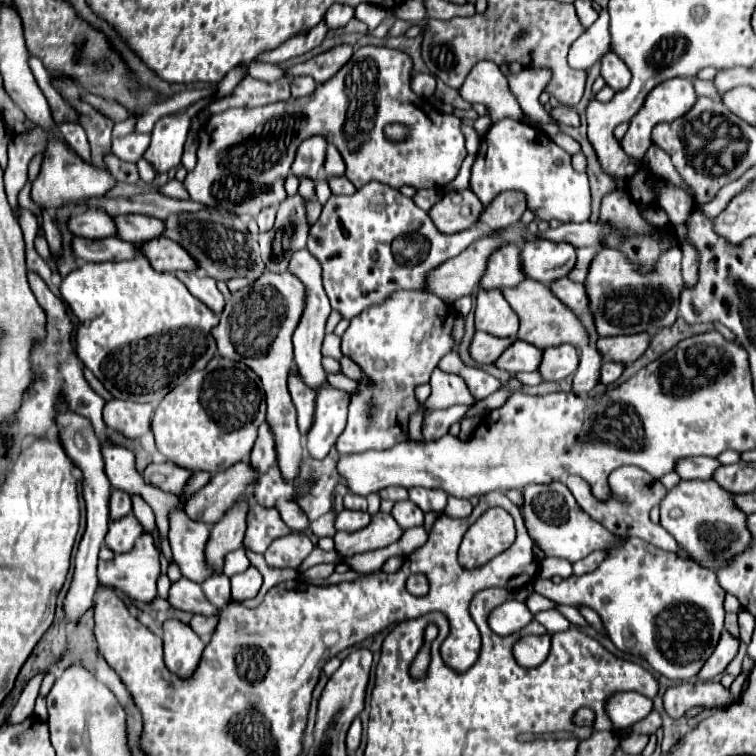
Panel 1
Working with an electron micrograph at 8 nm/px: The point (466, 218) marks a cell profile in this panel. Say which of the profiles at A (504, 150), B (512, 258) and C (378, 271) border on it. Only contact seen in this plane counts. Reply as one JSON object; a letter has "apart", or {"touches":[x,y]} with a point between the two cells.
{"A":{"touches":[476,196]},"B":"apart","C":{"touches":[445,232]}}

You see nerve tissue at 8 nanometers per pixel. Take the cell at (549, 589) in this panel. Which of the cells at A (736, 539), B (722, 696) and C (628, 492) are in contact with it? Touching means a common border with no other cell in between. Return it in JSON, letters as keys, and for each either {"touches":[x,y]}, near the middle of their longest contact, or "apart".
{"A":{"touches":[696,563]},"B":{"touches":[684,681]},"C":{"touches":[650,543]}}

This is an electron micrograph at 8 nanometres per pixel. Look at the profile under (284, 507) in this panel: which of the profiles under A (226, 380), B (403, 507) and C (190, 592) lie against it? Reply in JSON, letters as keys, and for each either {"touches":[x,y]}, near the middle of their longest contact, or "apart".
{"A":"apart","B":"apart","C":"apart"}

